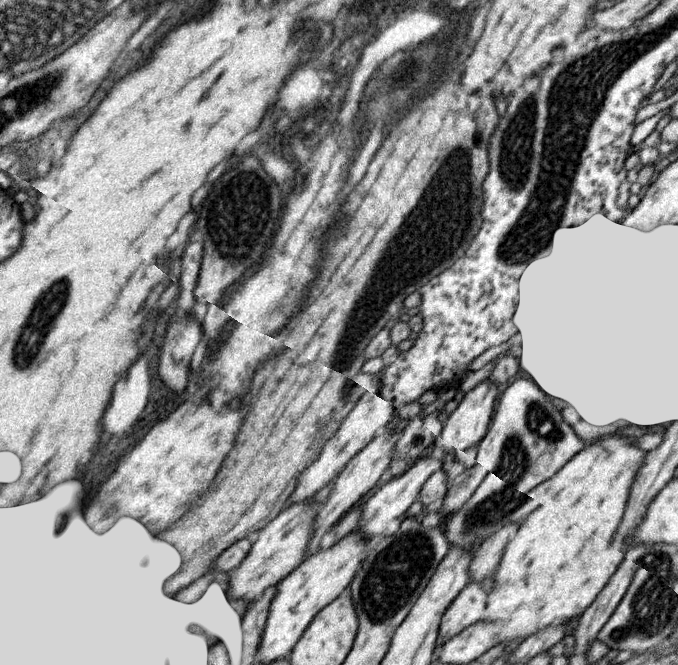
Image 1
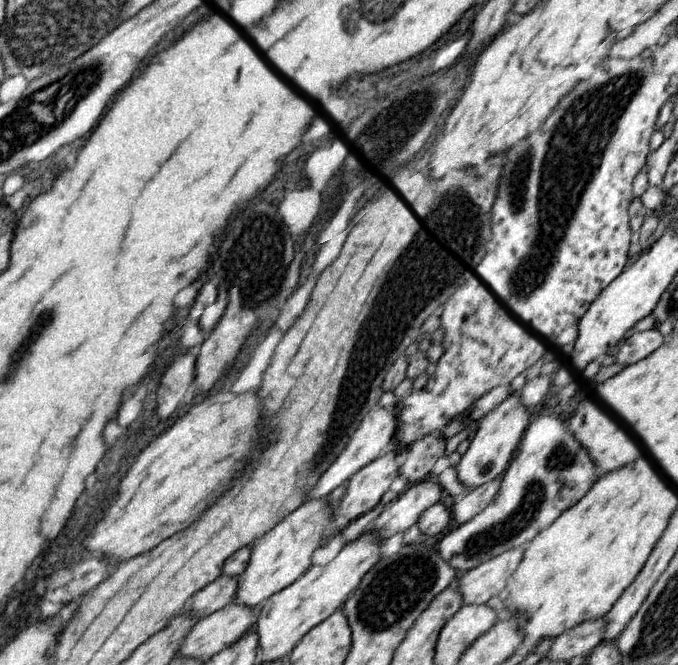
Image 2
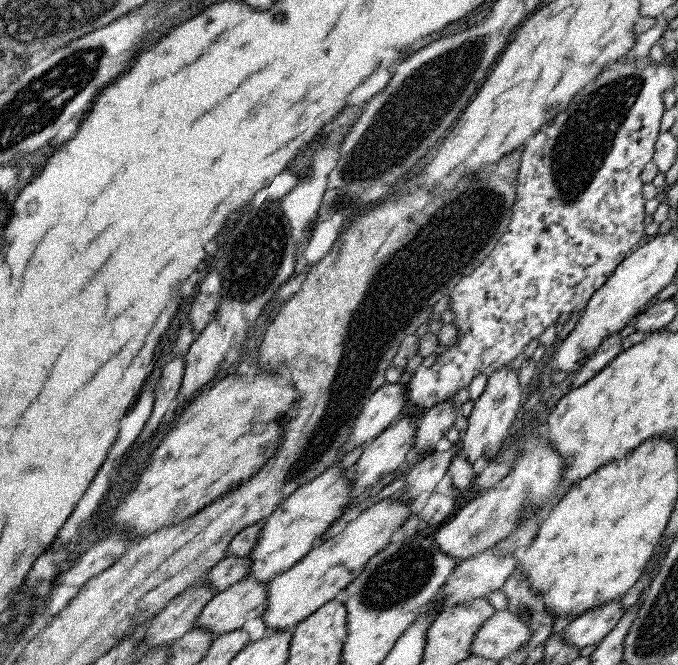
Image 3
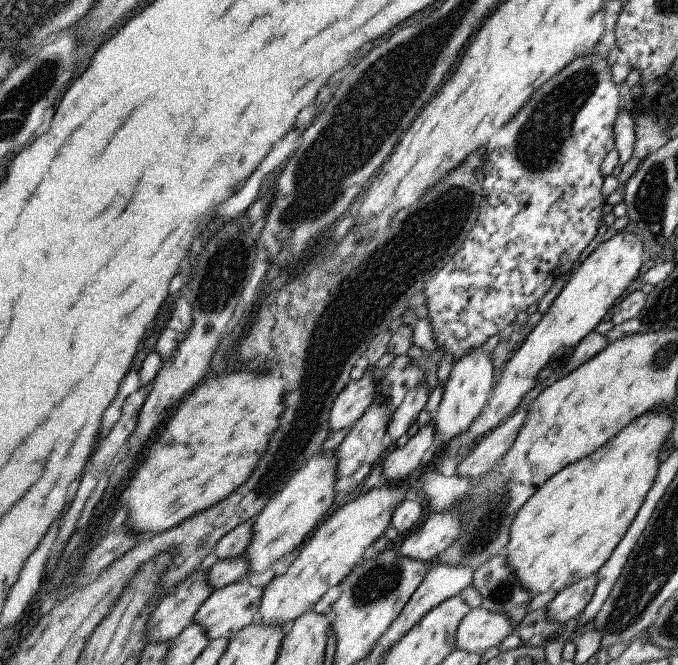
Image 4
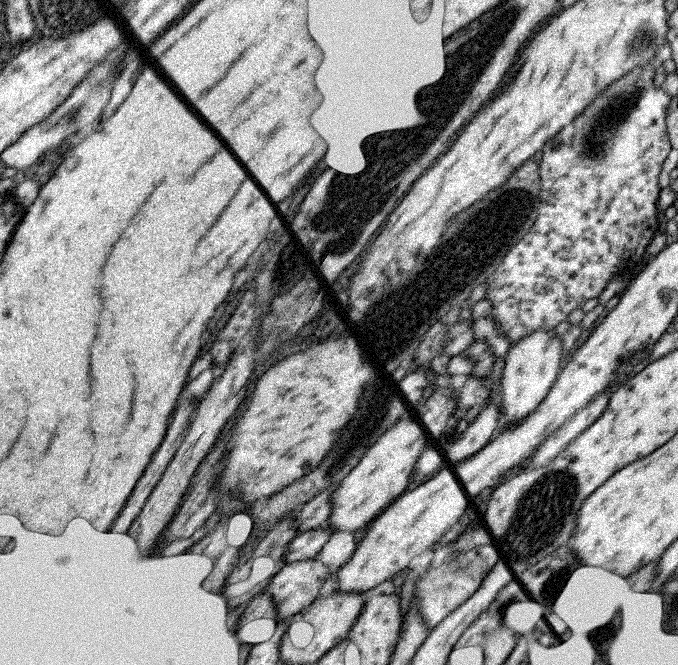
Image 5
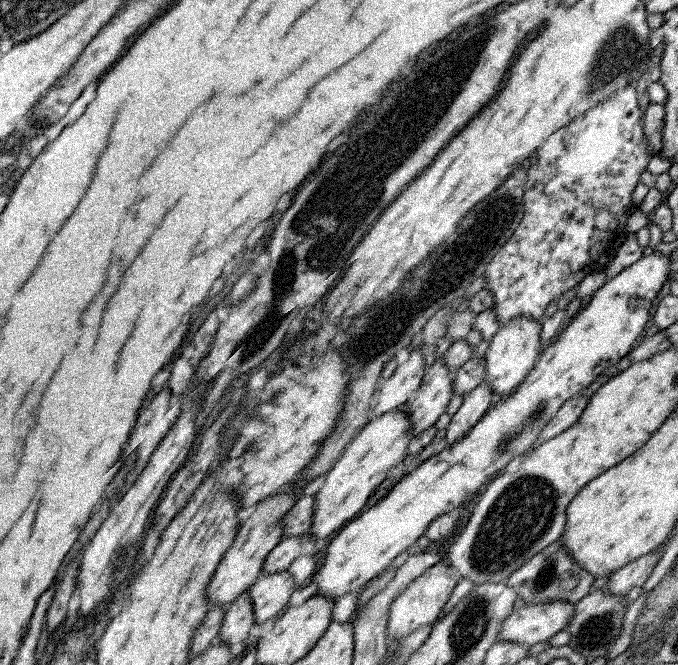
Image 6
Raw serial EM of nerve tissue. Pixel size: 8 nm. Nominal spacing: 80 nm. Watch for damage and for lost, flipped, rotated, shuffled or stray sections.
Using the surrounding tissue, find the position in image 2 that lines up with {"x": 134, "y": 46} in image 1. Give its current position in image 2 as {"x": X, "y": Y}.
{"x": 145, "y": 65}

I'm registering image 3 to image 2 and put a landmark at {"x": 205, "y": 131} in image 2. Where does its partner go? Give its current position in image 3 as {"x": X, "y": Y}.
{"x": 197, "y": 135}

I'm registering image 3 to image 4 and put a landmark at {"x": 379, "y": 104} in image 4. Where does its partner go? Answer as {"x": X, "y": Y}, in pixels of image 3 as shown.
{"x": 423, "y": 106}

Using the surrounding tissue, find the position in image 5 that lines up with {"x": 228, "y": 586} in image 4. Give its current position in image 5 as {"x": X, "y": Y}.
{"x": 288, "y": 569}

